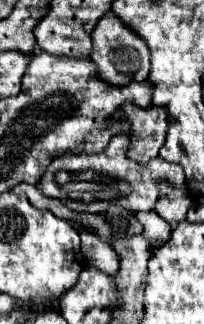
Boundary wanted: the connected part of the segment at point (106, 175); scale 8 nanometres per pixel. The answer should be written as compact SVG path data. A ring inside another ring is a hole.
M113 135L109 145L97 155L59 155L59 157L55 157L39 181L41 193L45 197L59 199L63 205L67 205L73 211L103 213L111 205L121 205L125 209L137 209L137 211L151 211L155 207L157 195L159 195L159 191L155 191L155 179L167 179L173 187L187 187L181 167L175 167L173 163L167 163L161 157L147 163L147 167L139 167L137 163L131 163L131 159L127 159L125 151L127 151L127 135Z

